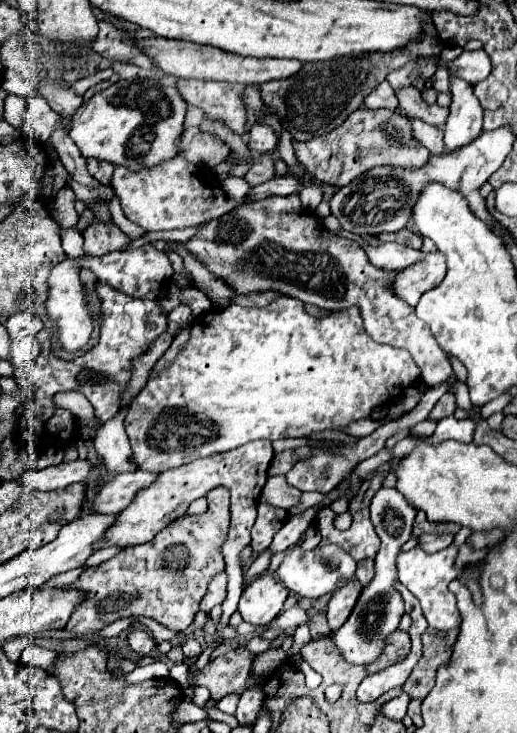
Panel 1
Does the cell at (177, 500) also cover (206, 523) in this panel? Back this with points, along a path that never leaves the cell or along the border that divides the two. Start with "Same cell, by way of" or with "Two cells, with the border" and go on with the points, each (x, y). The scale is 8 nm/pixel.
Two cells, with the border (124, 548), (135, 547), (136, 545), (151, 541), (166, 525), (183, 516)

